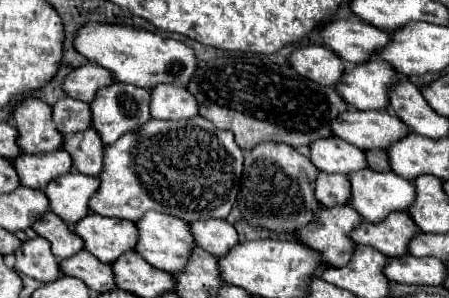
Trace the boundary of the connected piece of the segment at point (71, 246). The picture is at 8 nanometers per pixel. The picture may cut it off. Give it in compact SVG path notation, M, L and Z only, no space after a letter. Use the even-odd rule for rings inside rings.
M45 213L39 221L33 223L37 235L51 241L51 251L57 259L67 259L83 249L83 239L73 233L73 229L63 221L57 219L55 213Z

